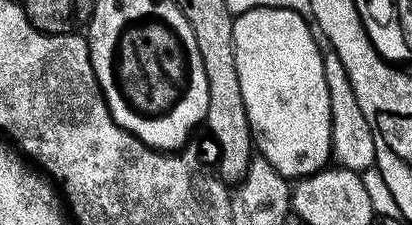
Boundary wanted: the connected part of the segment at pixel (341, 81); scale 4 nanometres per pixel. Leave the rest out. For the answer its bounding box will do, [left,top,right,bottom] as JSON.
[308,20,376,174]

